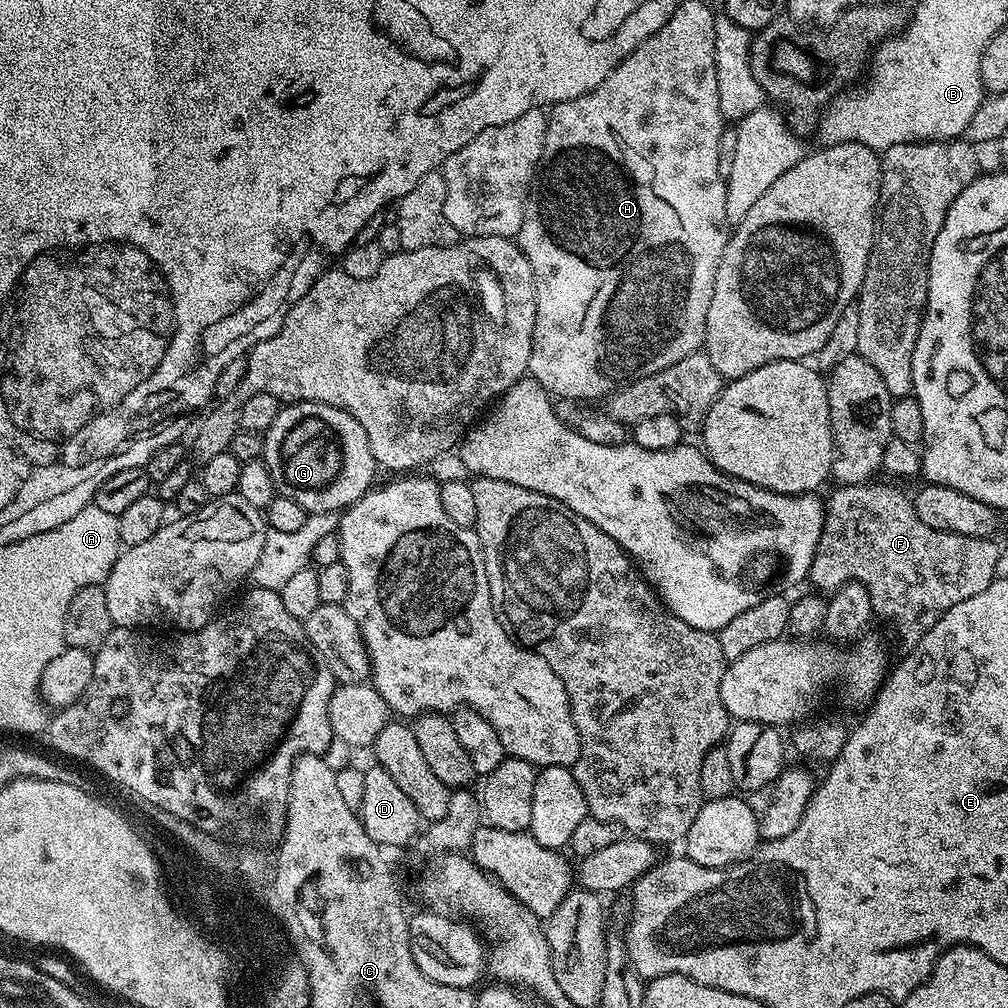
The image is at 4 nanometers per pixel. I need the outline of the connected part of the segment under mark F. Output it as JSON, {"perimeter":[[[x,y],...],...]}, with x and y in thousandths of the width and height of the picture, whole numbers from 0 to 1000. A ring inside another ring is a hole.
{"perimeter":[[[862,478],[860,480],[839,480],[836,482],[826,483],[826,488],[819,492],[817,501],[817,521],[815,522],[815,530],[812,534],[812,546],[808,550],[808,558],[802,566],[802,575],[807,579],[807,584],[813,585],[817,589],[824,589],[829,584],[834,583],[836,579],[842,575],[849,575],[855,581],[859,581],[859,585],[863,589],[863,597],[865,598],[866,608],[870,612],[873,611],[877,615],[882,615],[891,626],[897,631],[902,631],[902,636],[908,637],[913,634],[917,628],[922,627],[927,621],[929,615],[933,615],[946,601],[950,601],[950,597],[958,597],[958,593],[966,593],[966,589],[974,589],[974,585],[978,585],[978,581],[982,581],[985,575],[989,574],[987,563],[990,559],[990,552],[993,548],[993,541],[988,541],[987,535],[979,532],[965,532],[955,528],[936,528],[935,526],[927,526],[927,522],[919,522],[919,518],[915,518],[915,514],[911,514],[911,510],[907,506],[904,498],[893,500],[893,488],[889,484],[884,484],[881,480],[869,480],[870,478]]]}

